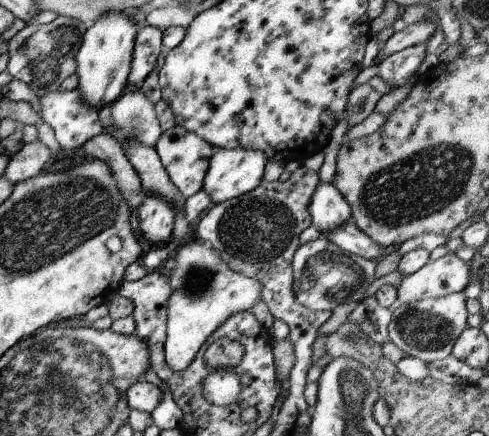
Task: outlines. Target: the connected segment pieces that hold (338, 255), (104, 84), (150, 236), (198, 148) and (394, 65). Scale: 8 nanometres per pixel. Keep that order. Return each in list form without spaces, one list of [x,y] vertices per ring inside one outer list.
[[[322,234],[316,240],[299,245],[293,253],[291,290],[295,300],[313,311],[332,311],[339,304],[359,302],[373,278],[373,260],[343,252]]]
[[[128,11],[109,12],[103,14],[86,27],[75,54],[75,73],[77,77],[77,92],[83,104],[91,110],[101,110],[110,106],[127,88],[127,75],[130,70],[131,52],[135,42],[137,24],[131,20]]]
[[[145,193],[145,200],[137,206],[137,218],[138,218],[138,234],[139,240],[146,248],[155,248],[157,243],[165,242],[169,235],[171,235],[171,230],[173,228],[173,220],[175,220],[175,208],[173,204],[169,204],[167,200],[155,196],[155,194]]]
[[[174,125],[160,134],[154,148],[171,184],[181,193],[183,198],[189,198],[202,189],[208,162],[214,151],[214,148],[206,140]]]
[[[427,42],[407,46],[377,64],[377,76],[391,88],[403,85],[416,72],[421,60],[425,57]]]

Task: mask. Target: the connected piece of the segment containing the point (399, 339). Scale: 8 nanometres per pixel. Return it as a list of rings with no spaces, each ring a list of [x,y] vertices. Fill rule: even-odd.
[[[463,291],[451,293],[441,298],[428,298],[415,302],[400,304],[391,308],[391,316],[388,324],[388,341],[392,342],[399,350],[410,357],[417,357],[423,362],[437,362],[450,354],[451,348],[457,336],[466,327],[467,309]]]

